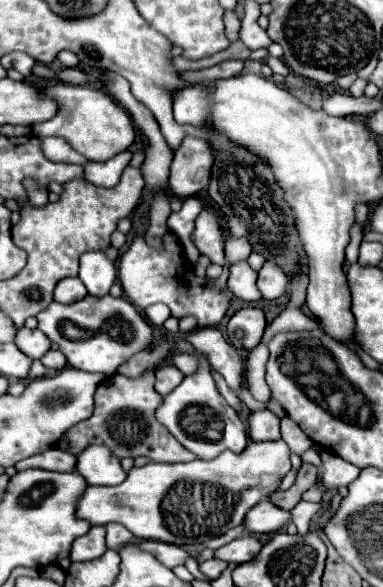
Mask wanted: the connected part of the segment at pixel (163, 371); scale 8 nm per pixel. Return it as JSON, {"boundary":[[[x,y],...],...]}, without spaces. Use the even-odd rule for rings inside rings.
{"boundary":[[[162,365],[156,369],[156,391],[160,395],[168,395],[172,389],[176,389],[182,383],[184,375],[174,365]]]}

